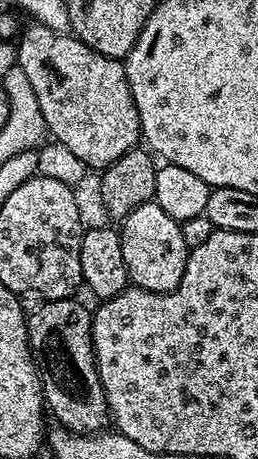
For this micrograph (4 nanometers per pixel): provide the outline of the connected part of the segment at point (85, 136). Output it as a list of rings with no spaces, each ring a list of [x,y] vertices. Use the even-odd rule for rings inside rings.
[[[37,22],[16,44],[16,66],[32,82],[32,94],[40,102],[40,114],[44,114],[46,131],[55,141],[63,143],[80,158],[80,162],[90,170],[105,170],[114,164],[124,153],[139,147],[142,140],[142,127],[138,111],[128,86],[126,66],[121,59],[105,56],[80,42],[73,34],[60,34],[48,26]]]

